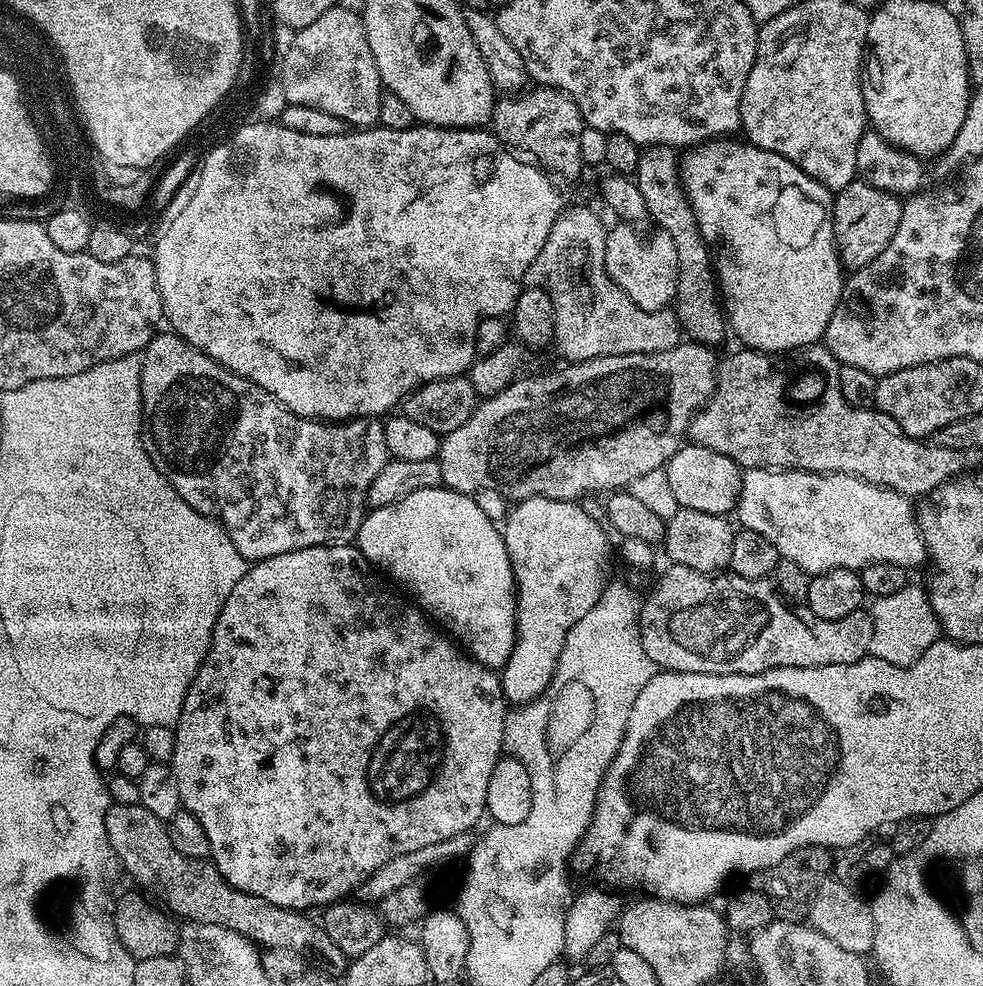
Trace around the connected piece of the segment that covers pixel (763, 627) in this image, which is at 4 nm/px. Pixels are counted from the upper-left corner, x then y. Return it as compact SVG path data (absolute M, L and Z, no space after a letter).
M672 564L664 572L664 577L656 584L656 589L647 597L643 597L640 606L640 637L642 648L652 659L657 669L666 672L693 672L694 674L758 674L771 668L813 668L814 666L838 666L858 662L863 656L869 655L870 634L874 634L871 615L867 611L851 612L846 618L818 618L807 606L793 606L785 601L784 597L776 591L775 587L767 579L747 580L741 576L731 574L712 575L698 570L690 570L686 566Z

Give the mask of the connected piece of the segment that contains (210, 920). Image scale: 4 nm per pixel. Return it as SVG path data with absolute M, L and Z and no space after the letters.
M109 803L104 817L106 818L106 838L110 838L110 846L114 850L119 867L123 871L125 868L141 884L139 887L145 893L155 897L171 915L184 922L226 926L226 930L234 930L246 937L247 940L268 950L292 952L296 949L298 932L294 928L294 918L296 918L297 909L279 908L273 904L268 904L266 898L258 898L254 894L246 894L242 890L232 888L222 878L222 874L217 870L215 864L208 860L186 858L186 854L178 854L178 850L174 850L174 842L170 842L168 837L167 823L159 820L154 814L150 814L150 810L146 810L140 803Z

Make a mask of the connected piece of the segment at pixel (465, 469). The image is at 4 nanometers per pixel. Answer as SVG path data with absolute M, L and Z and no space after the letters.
M681 342L675 344L669 352L655 352L654 354L614 354L613 356L599 356L589 360L578 360L565 363L565 368L557 372L548 372L545 376L528 376L525 380L516 378L511 384L506 385L500 393L481 399L476 408L458 426L458 430L450 430L443 433L440 442L440 469L444 479L443 487L453 488L455 492L475 494L480 490L496 490L505 497L508 502L519 502L526 498L545 496L551 500L583 501L584 495L592 496L595 492L611 494L617 490L627 489L634 478L640 478L642 474L650 474L650 470L664 468L668 459L679 448L683 448L689 428L704 405L711 399L718 383L718 356L707 344L695 342Z

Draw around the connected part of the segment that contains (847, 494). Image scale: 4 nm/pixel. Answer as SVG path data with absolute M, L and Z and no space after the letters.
M749 468L744 472L742 478L742 490L734 509L734 516L740 519L738 522L740 528L749 528L754 530L754 534L762 534L762 538L766 538L766 542L770 542L770 546L774 546L774 550L778 550L778 554L783 559L802 566L802 570L806 570L812 576L818 576L822 572L838 570L839 568L859 570L865 568L867 564L877 564L878 562L890 562L909 570L915 570L920 563L925 563L928 560L928 552L924 549L924 539L916 521L916 508L913 501L900 492L883 488L881 484L871 484L861 476L851 476L845 472L802 472L779 468Z

